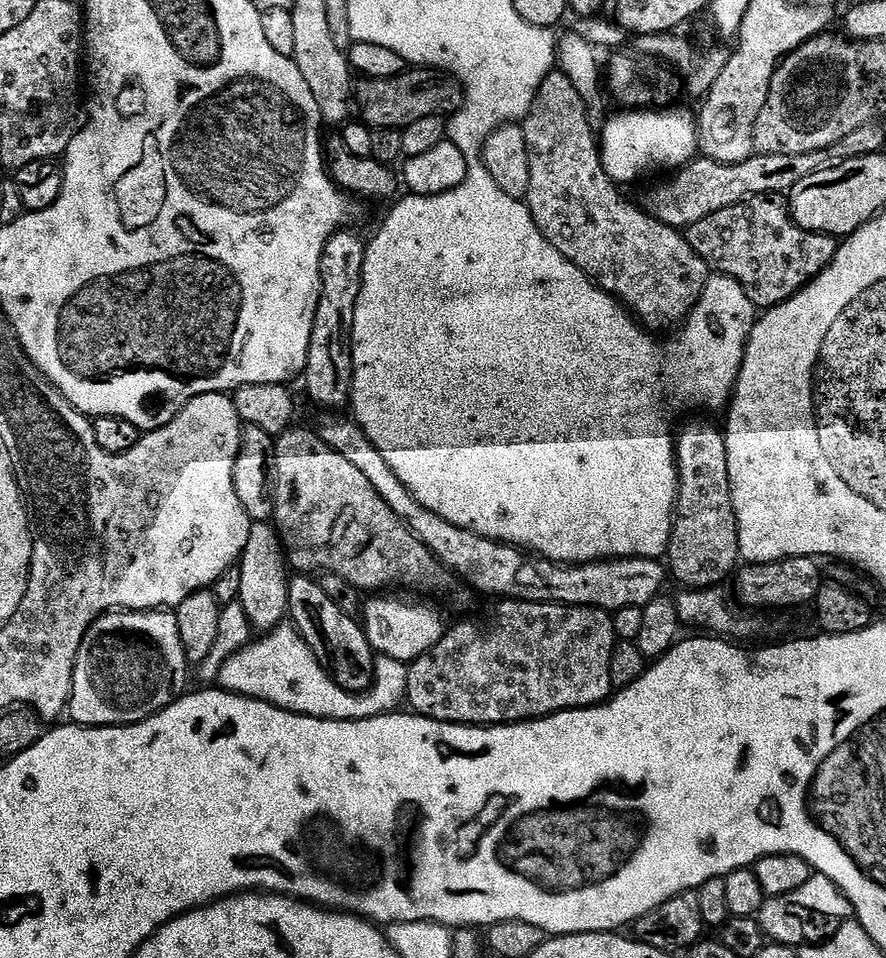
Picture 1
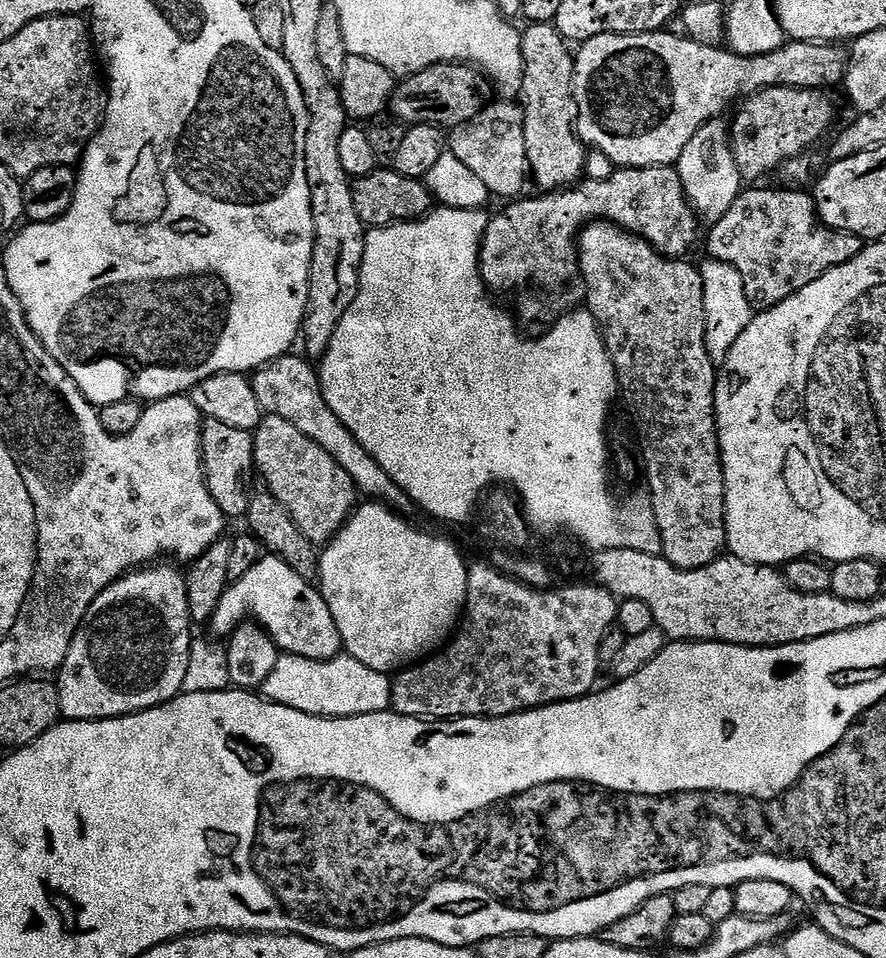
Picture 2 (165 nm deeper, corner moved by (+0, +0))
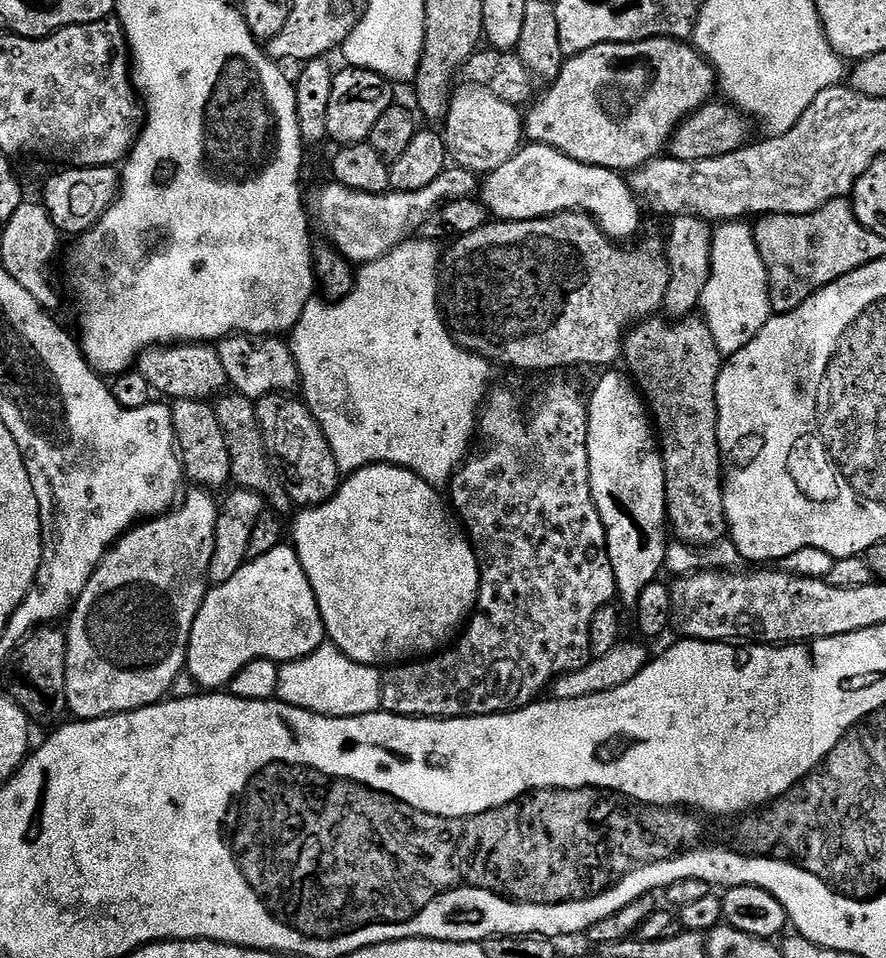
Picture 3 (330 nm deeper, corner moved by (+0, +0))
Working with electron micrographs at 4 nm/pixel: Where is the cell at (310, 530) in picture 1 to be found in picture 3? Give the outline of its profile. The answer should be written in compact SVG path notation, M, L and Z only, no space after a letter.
M273 394L263 396L258 401L256 413L268 458L293 505L313 506L326 503L339 490L342 473L330 450L330 442L326 442L326 434L322 434L308 405L292 394Z

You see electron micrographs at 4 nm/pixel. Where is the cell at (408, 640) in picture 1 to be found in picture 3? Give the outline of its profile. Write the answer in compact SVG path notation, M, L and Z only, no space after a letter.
M372 464L369 468L360 468L351 473L326 503L303 509L301 511L303 513L297 518L294 524L294 541L292 542L318 600L325 635L340 652L346 654L350 659L357 660L360 664L395 666L401 662L427 658L439 653L445 646L451 645L454 637L461 631L462 625L471 617L480 593L480 567L476 561L476 551L472 548L467 531L450 511L445 497L443 500L440 495L441 493L437 489L410 470L399 468L393 464Z

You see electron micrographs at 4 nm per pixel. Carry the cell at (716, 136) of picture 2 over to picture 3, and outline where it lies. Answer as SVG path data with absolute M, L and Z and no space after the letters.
M677 216L671 221L672 229L666 235L666 251L668 253L668 269L670 284L666 286L663 311L672 318L683 318L693 315L701 307L700 299L706 290L706 282L710 282L712 269L712 233L713 225L698 216Z

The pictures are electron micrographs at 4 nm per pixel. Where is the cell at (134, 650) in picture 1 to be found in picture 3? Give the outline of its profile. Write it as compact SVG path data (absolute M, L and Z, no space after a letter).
M192 486L183 493L182 499L167 514L157 516L151 520L143 521L131 528L109 548L102 562L94 570L86 590L76 599L76 606L70 613L66 624L68 638L68 657L66 658L66 698L68 699L68 712L76 720L97 720L103 716L117 716L120 712L133 712L151 704L159 704L171 693L174 682L185 671L188 662L188 643L190 630L194 626L194 618L202 606L204 596L210 587L208 571L210 558L214 554L214 530L216 529L216 514L218 500L211 491L199 486Z

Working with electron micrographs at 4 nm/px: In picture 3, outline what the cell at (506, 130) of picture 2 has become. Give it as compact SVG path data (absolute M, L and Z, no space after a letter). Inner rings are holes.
M465 83L455 89L448 115L442 121L444 144L448 148L451 163L467 172L487 174L498 166L510 162L525 143L524 116L515 104L490 94L490 90L476 84ZM444 127L444 128L443 128Z

